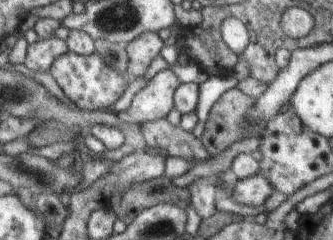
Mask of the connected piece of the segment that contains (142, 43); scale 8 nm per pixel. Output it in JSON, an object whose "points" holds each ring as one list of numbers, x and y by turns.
{"points":[[153,32,135,38,125,48,128,55,126,72,129,79,133,80,145,75,152,60,164,48,164,42,159,38,157,33]]}

